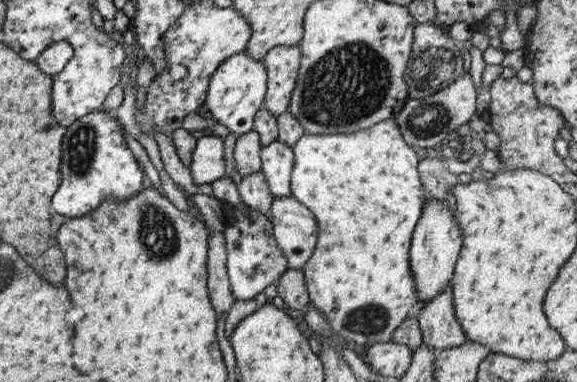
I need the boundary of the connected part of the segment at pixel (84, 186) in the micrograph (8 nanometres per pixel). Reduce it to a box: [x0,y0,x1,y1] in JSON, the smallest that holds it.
[51,110,146,218]

